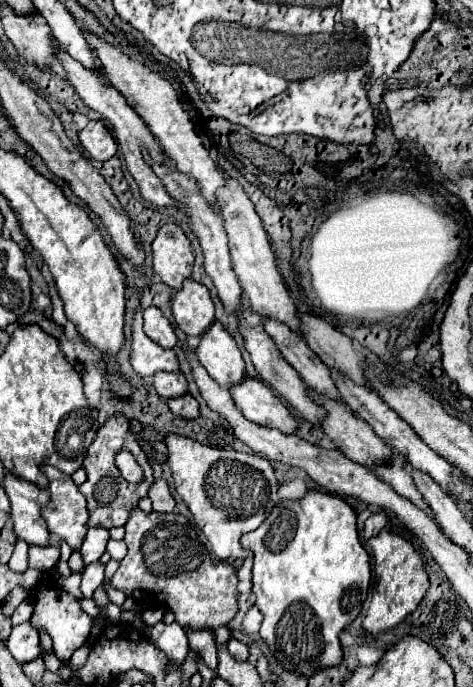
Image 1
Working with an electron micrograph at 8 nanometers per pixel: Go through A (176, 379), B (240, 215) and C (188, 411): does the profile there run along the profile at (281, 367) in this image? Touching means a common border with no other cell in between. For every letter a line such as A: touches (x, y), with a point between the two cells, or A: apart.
A: apart
B: touches (255, 311)
C: apart

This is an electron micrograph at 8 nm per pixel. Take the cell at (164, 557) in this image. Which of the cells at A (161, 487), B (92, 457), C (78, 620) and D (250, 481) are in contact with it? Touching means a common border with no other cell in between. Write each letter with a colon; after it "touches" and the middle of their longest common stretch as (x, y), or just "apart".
A: touches (163, 512)
B: touches (129, 515)
C: apart
D: touches (213, 555)

